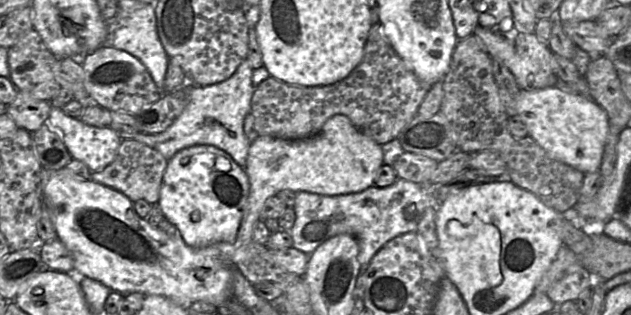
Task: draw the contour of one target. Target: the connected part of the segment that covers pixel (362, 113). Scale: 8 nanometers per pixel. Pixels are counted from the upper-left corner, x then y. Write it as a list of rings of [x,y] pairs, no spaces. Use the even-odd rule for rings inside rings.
[[[376,23],[373,24],[370,28],[367,42],[364,49],[364,57],[360,64],[355,68],[355,70],[345,79],[334,83],[332,85],[327,86],[313,86],[313,87],[305,87],[305,86],[299,86],[299,85],[291,85],[288,83],[285,83],[283,81],[280,81],[278,79],[275,79],[272,76],[269,76],[264,81],[262,81],[259,85],[257,85],[254,89],[254,93],[251,100],[251,110],[250,113],[254,117],[254,131],[256,133],[256,136],[270,136],[274,138],[279,139],[285,139],[285,140],[301,140],[301,139],[307,139],[312,136],[317,135],[325,122],[332,116],[336,114],[342,114],[347,116],[350,121],[353,123],[355,127],[357,127],[361,132],[366,134],[367,136],[374,139],[376,142],[378,142],[380,145],[383,145],[386,142],[389,142],[395,138],[398,137],[400,132],[403,130],[403,128],[415,117],[417,114],[418,108],[425,98],[427,92],[431,88],[430,85],[424,83],[421,81],[403,62],[401,57],[397,54],[394,47],[392,46],[390,40],[386,37],[384,33],[384,28],[382,24]]]

